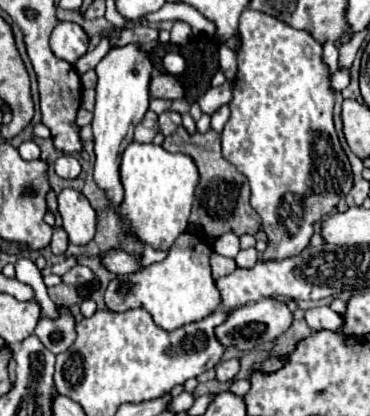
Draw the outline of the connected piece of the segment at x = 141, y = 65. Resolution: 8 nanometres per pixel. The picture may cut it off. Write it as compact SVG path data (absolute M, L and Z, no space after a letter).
M126 45L120 49L110 49L108 55L96 65L98 85L96 85L96 109L92 119L94 131L94 181L104 191L112 209L116 209L124 201L124 189L120 183L120 157L122 151L134 139L134 127L142 121L148 111L150 101L150 73L152 63L138 45Z

